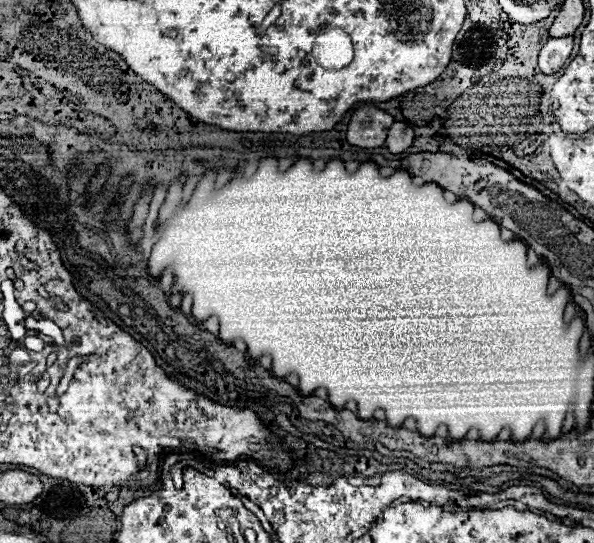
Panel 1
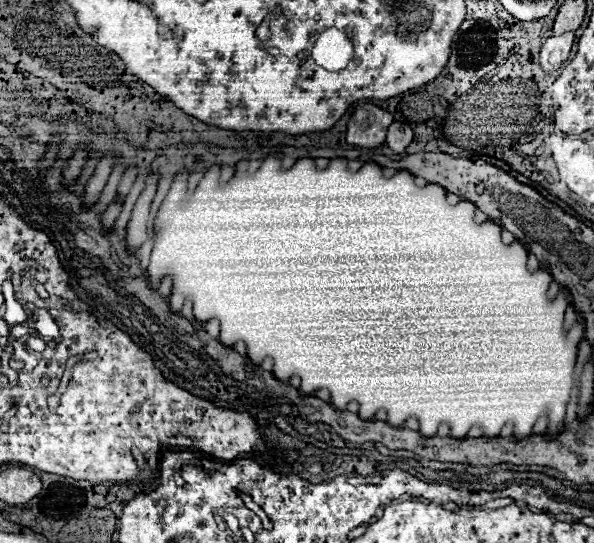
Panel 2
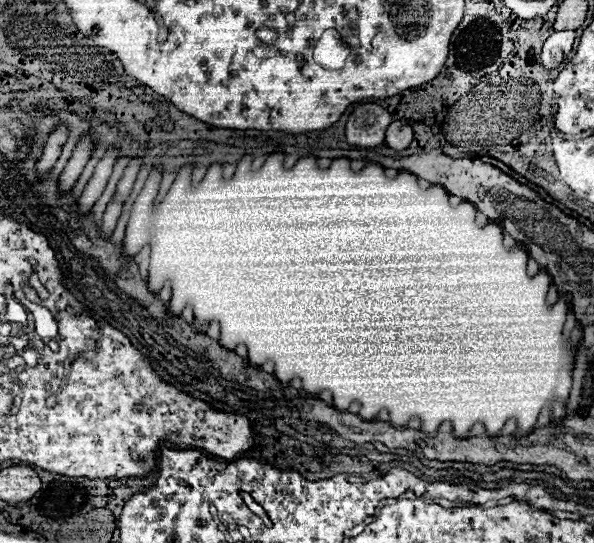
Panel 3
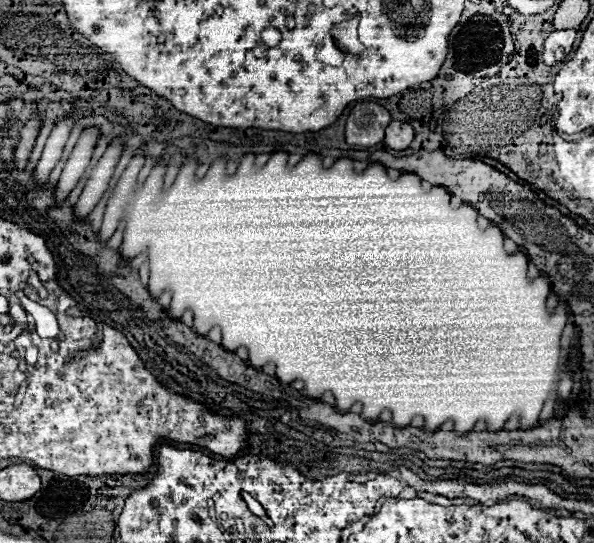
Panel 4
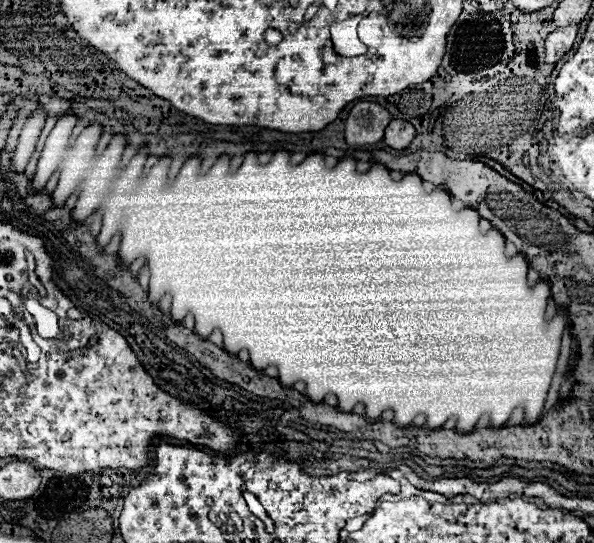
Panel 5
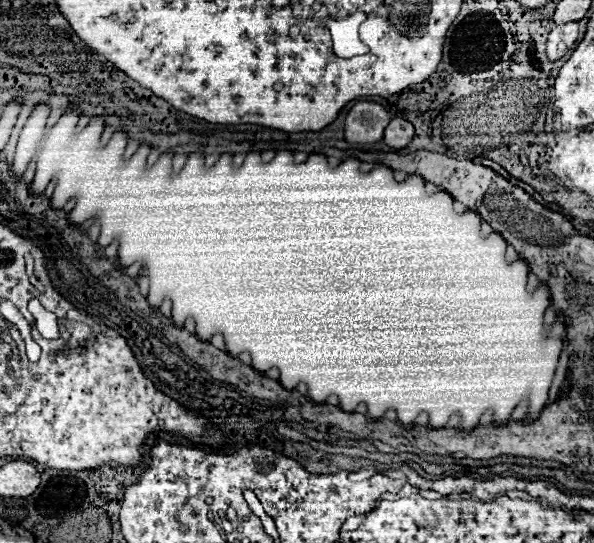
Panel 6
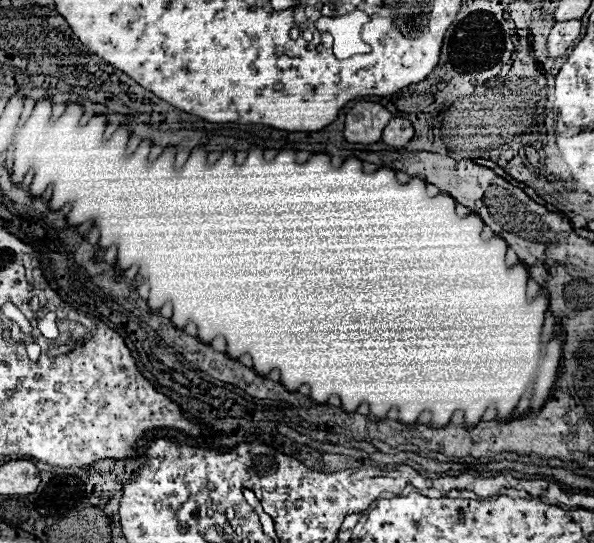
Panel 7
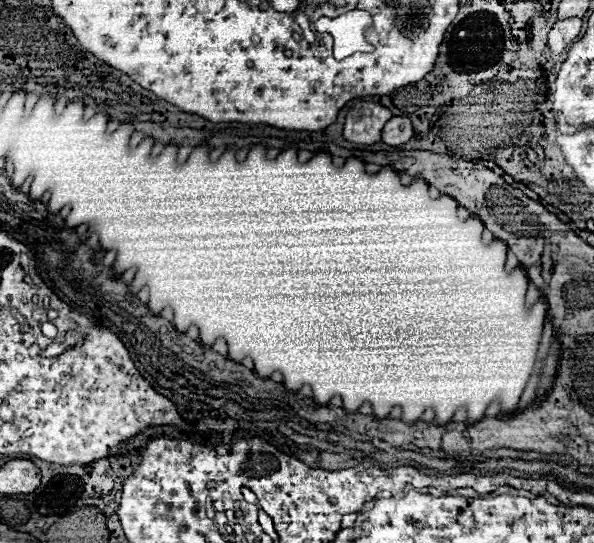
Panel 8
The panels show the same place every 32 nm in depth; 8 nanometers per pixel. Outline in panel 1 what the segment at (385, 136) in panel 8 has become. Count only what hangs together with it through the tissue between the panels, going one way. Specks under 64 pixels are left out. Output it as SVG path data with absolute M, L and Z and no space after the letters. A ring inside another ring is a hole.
M394 122L386 140L388 150L392 154L402 154L412 146L412 142L414 142L414 130L404 122Z

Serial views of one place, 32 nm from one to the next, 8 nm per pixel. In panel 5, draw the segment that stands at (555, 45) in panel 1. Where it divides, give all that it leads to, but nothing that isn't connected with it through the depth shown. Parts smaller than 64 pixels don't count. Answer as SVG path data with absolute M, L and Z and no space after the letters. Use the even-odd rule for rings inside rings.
M566 26L566 28L554 30L546 38L546 62L548 64L560 62L572 50L572 44L576 40L576 32L578 32L576 26Z

